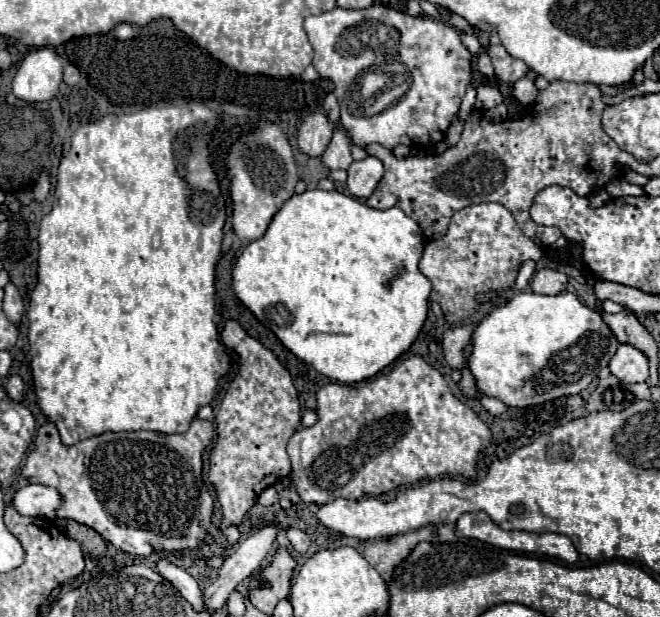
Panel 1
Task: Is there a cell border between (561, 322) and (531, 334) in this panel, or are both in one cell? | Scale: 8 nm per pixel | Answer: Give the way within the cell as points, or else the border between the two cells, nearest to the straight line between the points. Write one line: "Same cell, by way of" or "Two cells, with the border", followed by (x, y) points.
Same cell, by way of (546, 322)

